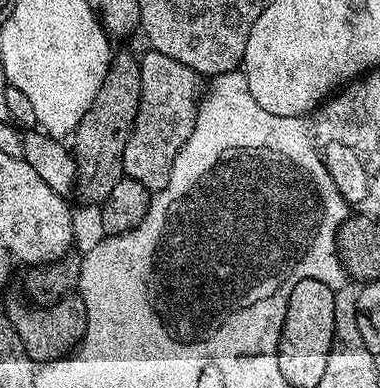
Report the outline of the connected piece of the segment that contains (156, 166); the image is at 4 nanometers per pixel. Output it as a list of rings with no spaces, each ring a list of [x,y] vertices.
[[[149,49],[147,53],[139,55],[142,76],[140,103],[130,140],[126,140],[124,172],[127,177],[138,180],[142,188],[155,192],[166,188],[170,168],[174,168],[174,160],[178,152],[182,152],[194,128],[198,103],[202,97],[202,78],[186,68],[186,64],[178,64],[178,60],[170,60],[170,56],[162,56],[162,52]]]

